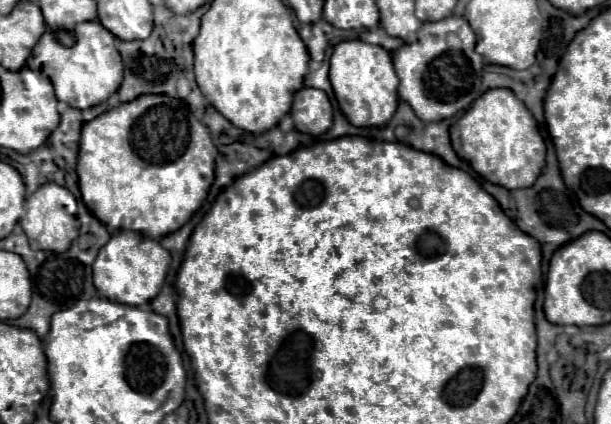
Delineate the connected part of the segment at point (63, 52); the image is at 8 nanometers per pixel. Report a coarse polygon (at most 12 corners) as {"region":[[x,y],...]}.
{"region":[[97,20],[47,28],[29,66],[79,110],[123,80],[115,36]]}

